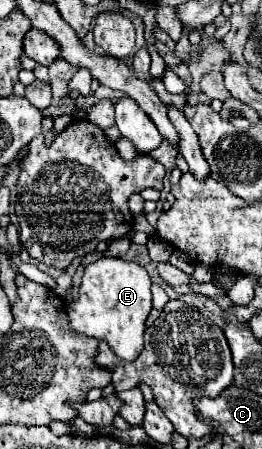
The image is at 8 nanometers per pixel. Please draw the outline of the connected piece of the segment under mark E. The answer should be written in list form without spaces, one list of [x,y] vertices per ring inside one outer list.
[[[101,257],[85,267],[79,297],[67,301],[65,311],[73,333],[107,341],[117,357],[131,363],[143,351],[145,321],[151,313],[151,279],[139,263]]]

